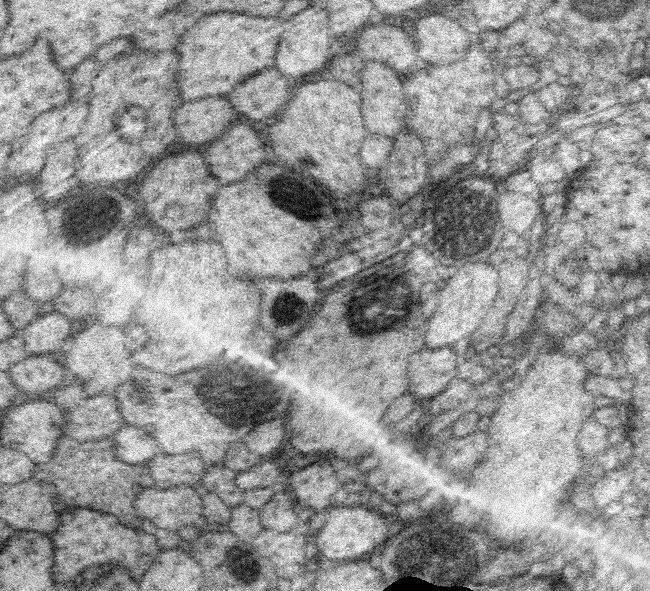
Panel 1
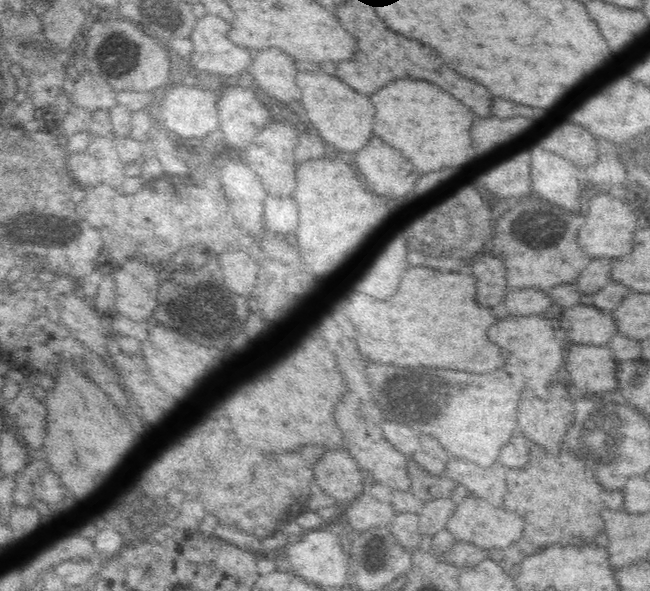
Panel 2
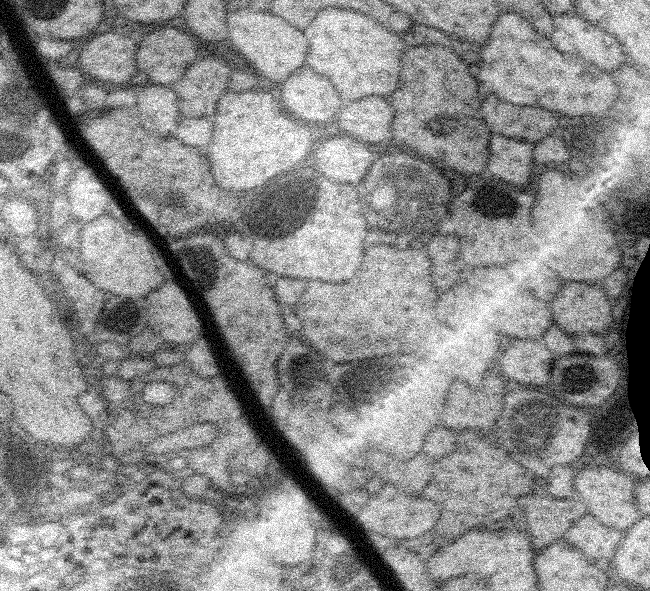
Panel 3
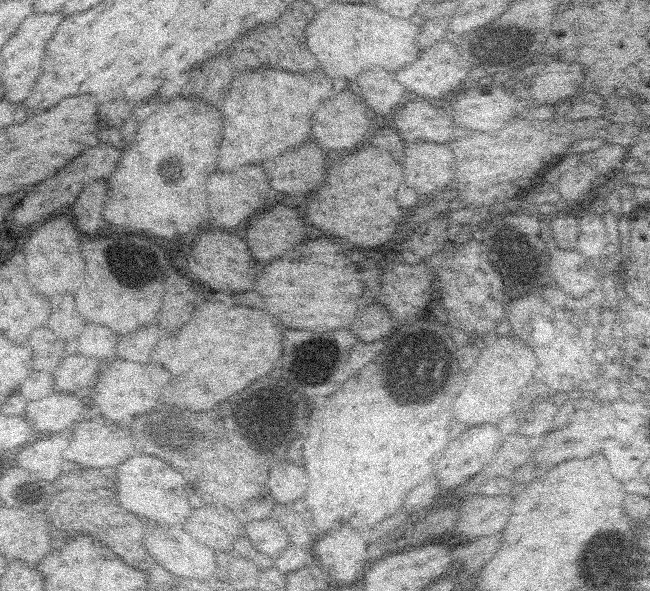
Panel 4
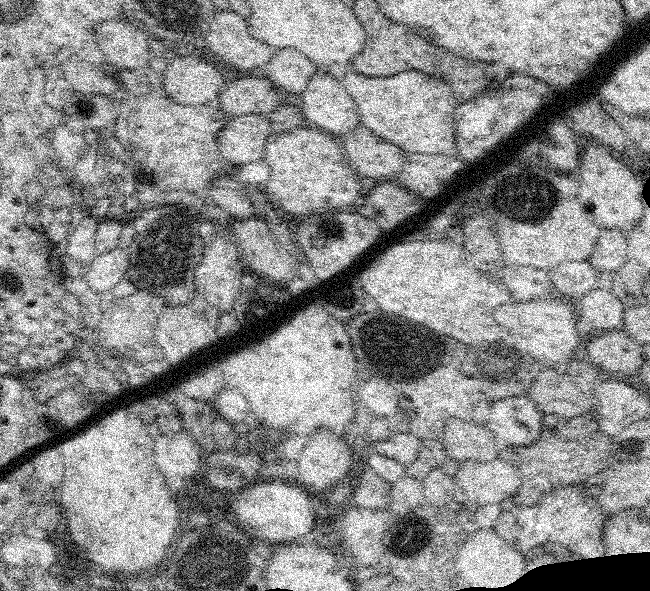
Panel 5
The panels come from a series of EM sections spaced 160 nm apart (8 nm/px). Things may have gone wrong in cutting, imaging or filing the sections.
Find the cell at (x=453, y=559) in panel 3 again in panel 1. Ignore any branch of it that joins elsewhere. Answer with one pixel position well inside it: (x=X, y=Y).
(x=89, y=537)

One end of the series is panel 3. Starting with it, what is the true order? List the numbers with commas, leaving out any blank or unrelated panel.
3, 2, 1, 5, 4

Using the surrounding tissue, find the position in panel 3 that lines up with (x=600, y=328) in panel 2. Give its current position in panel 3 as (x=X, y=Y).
(x=540, y=334)

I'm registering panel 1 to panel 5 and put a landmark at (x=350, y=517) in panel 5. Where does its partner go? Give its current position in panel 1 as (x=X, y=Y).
(x=299, y=547)

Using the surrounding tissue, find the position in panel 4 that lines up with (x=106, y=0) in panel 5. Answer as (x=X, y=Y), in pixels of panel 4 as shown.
(x=580, y=32)

